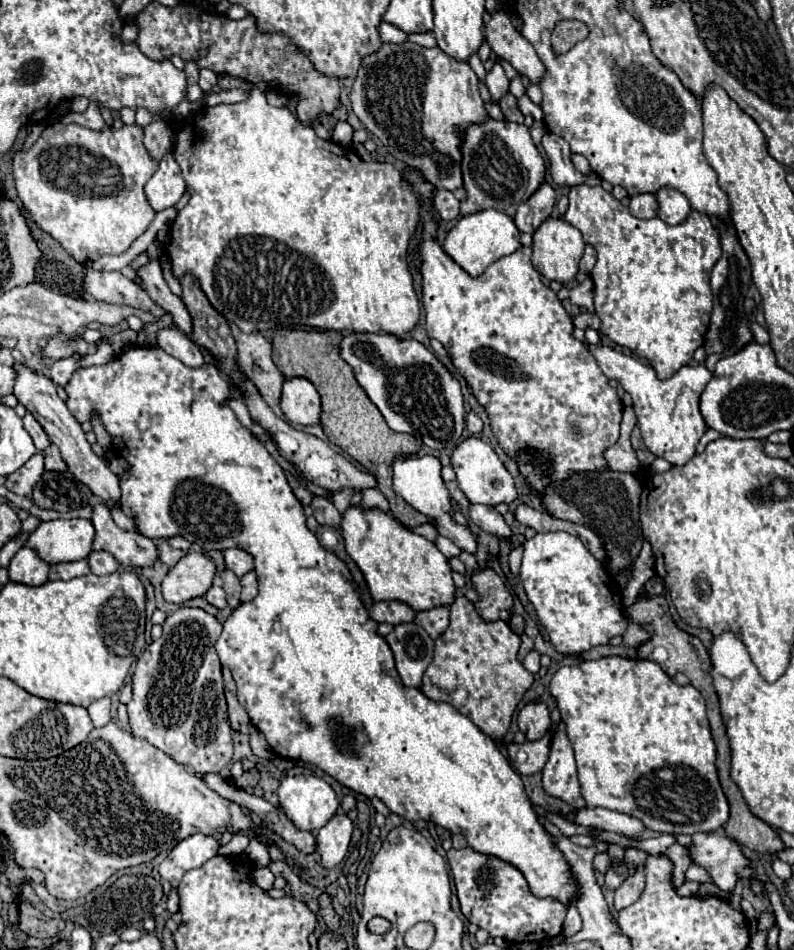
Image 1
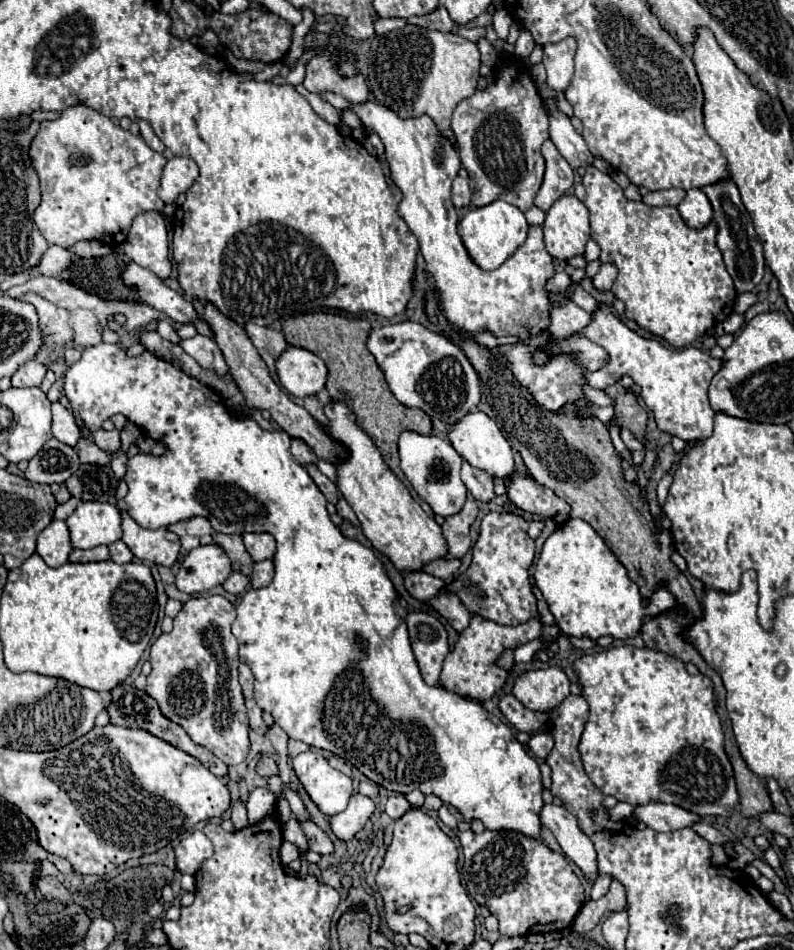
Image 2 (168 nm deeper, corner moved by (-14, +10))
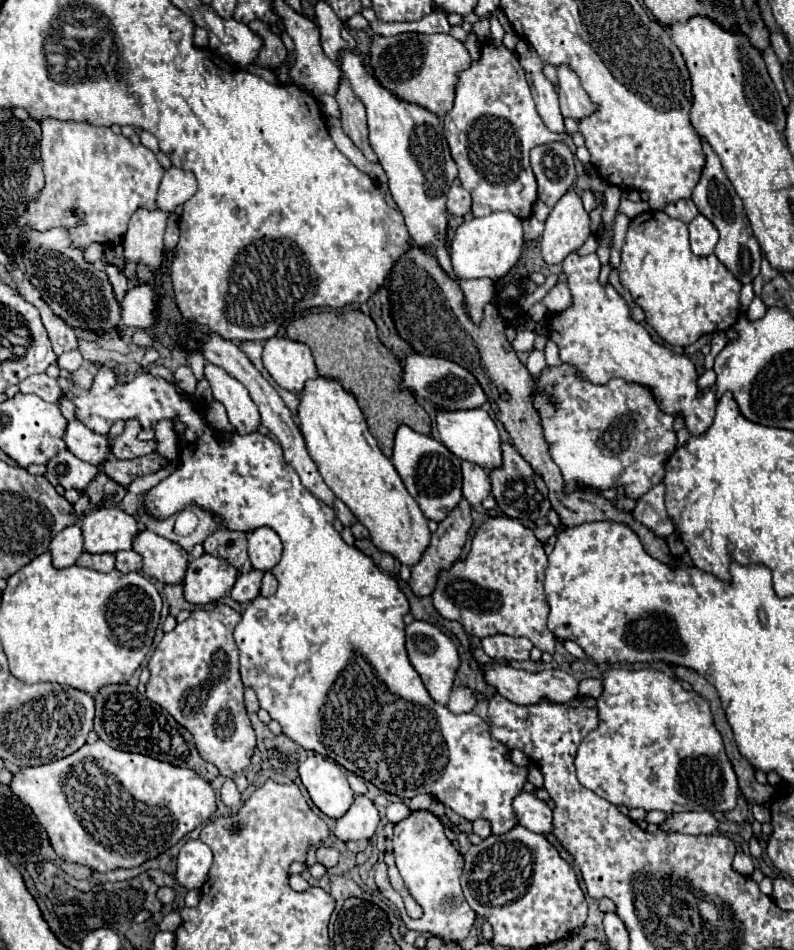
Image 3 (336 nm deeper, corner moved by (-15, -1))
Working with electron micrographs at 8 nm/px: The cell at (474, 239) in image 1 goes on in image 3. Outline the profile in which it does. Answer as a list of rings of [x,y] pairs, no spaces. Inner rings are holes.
[[[491,212],[483,218],[467,218],[449,244],[449,256],[459,278],[491,278],[497,282],[515,268],[523,256],[521,220],[511,212]]]

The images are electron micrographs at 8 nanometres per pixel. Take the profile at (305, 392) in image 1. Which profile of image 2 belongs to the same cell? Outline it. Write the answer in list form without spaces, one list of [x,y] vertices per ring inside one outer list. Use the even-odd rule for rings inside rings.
[[[288,345],[288,349],[278,355],[276,371],[280,385],[296,397],[316,395],[324,389],[328,377],[328,369],[318,355],[294,345]]]

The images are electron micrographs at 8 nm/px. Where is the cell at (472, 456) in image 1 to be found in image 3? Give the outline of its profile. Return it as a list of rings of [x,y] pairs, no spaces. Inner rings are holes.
[[[463,410],[463,412],[437,412],[437,430],[441,442],[461,460],[467,460],[471,464],[477,464],[485,470],[495,470],[501,468],[501,438],[495,422],[491,416],[481,410]]]

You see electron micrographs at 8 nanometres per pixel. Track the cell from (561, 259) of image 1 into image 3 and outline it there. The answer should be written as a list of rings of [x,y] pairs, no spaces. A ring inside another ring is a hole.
[[[569,190],[545,220],[541,254],[547,264],[561,264],[571,252],[577,252],[591,236],[589,214],[583,210],[577,192]]]

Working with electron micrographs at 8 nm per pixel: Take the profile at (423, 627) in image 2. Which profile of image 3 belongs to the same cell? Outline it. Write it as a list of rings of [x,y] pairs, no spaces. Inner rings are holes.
[[[413,620],[407,626],[407,654],[409,660],[413,664],[413,668],[417,670],[417,674],[421,676],[427,692],[431,694],[431,698],[437,704],[447,704],[451,688],[453,688],[453,680],[455,680],[455,672],[459,666],[459,656],[457,656],[457,648],[451,642],[451,638],[447,638],[437,626],[429,624],[429,622],[421,622],[421,620]]]

